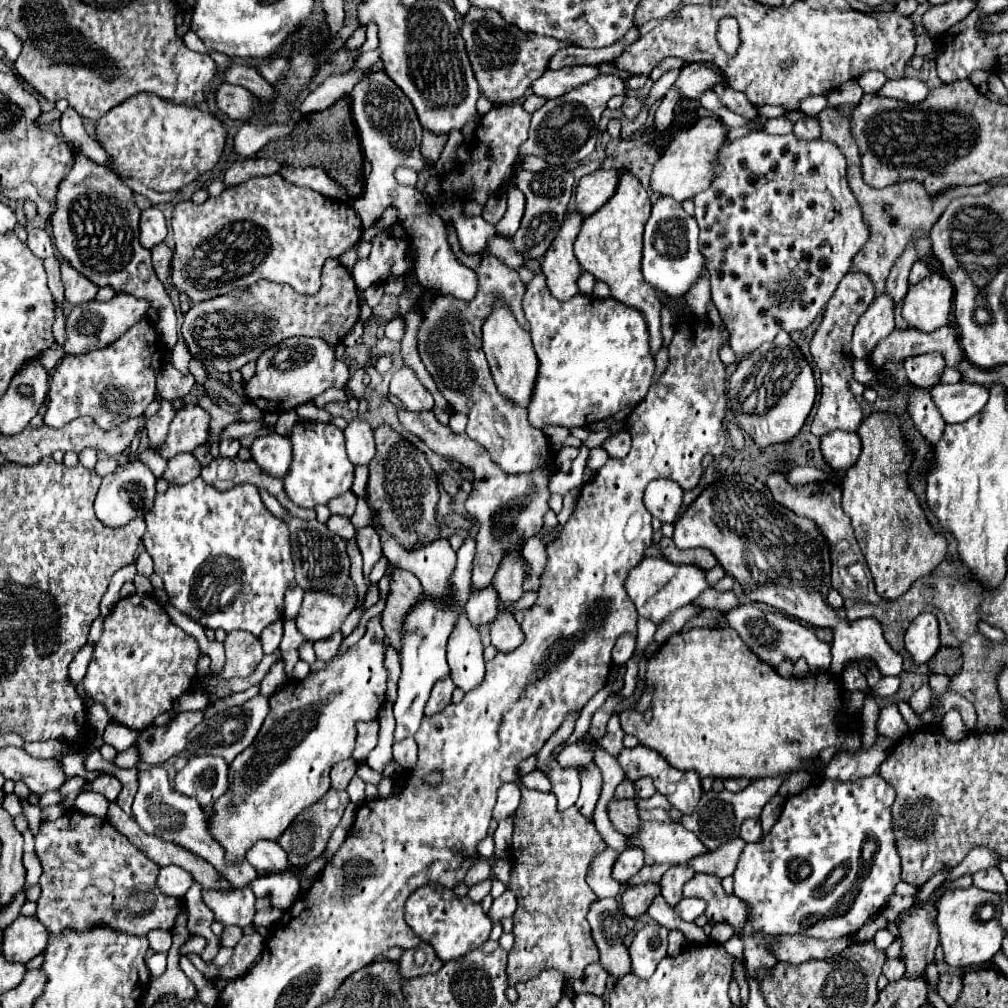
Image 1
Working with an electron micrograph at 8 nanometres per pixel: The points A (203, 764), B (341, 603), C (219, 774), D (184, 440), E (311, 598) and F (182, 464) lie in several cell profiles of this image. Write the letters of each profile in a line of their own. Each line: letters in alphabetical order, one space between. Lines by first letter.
A C
B E
D
F

